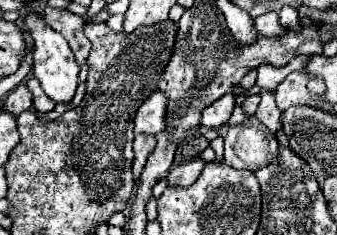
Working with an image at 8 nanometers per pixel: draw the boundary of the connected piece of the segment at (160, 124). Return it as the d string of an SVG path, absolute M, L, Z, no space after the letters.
M154 92L136 112L134 118L134 132L142 134L158 134L164 128L166 116L166 94Z

